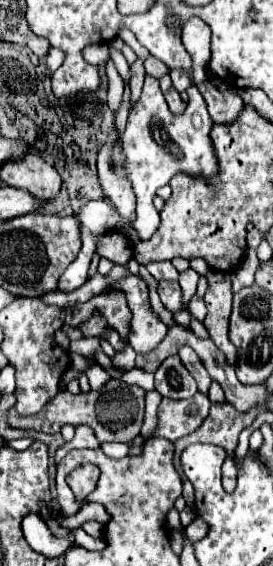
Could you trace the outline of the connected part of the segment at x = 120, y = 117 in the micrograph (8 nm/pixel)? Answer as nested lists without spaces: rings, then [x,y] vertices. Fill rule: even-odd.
[[[125,84],[124,94],[122,98],[122,104],[120,110],[115,115],[115,121],[119,133],[119,139],[121,140],[122,135],[126,128],[126,122],[129,115],[128,108],[130,107],[130,87]]]

